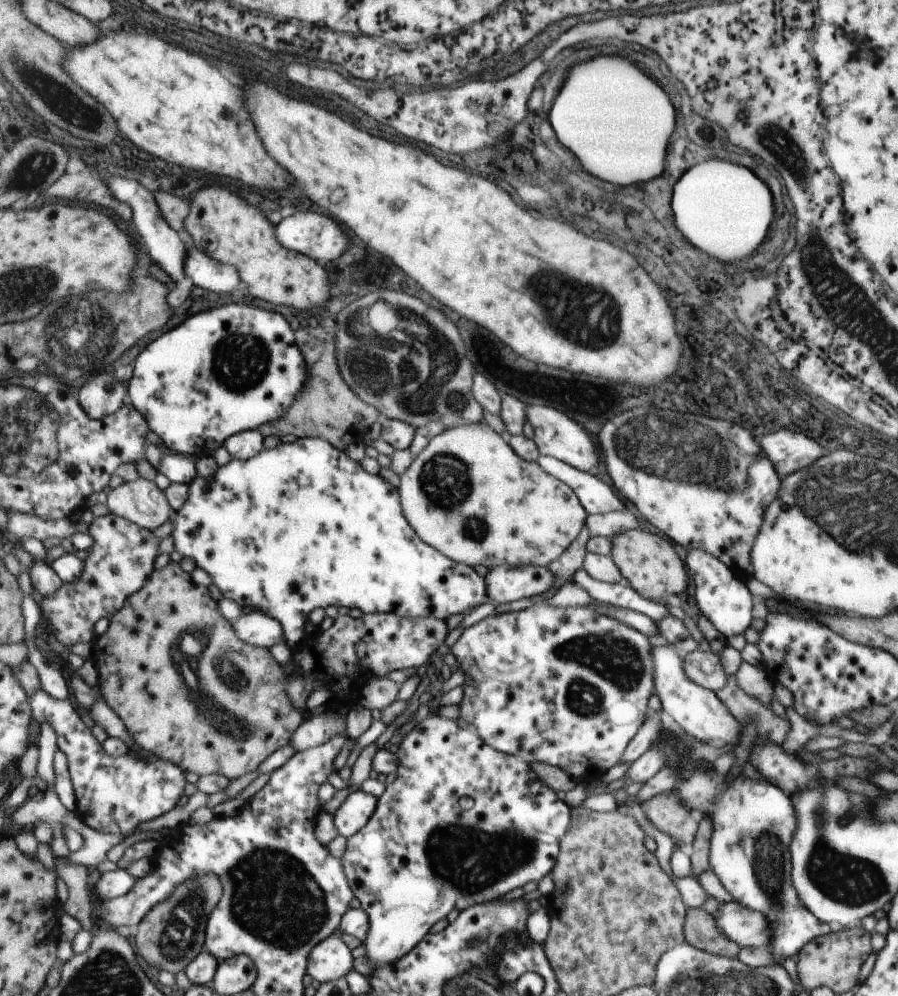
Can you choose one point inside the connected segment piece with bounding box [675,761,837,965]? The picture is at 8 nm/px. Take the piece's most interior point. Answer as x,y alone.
753,822

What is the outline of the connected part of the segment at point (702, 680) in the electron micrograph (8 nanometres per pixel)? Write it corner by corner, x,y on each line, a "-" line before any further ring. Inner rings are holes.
699,647
684,656
686,676
711,691
720,690
728,677
719,656
712,651
703,651

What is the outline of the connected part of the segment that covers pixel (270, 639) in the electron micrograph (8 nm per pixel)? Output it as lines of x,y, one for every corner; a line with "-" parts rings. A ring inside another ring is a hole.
262,611
244,613
237,619
236,632
244,642
254,646
270,648
287,642
282,622

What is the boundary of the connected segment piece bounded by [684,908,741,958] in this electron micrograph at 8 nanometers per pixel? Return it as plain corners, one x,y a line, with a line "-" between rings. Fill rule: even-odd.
690,908
684,924
686,942
700,950
728,958
737,958
741,949
728,940
716,926
716,918
703,908

